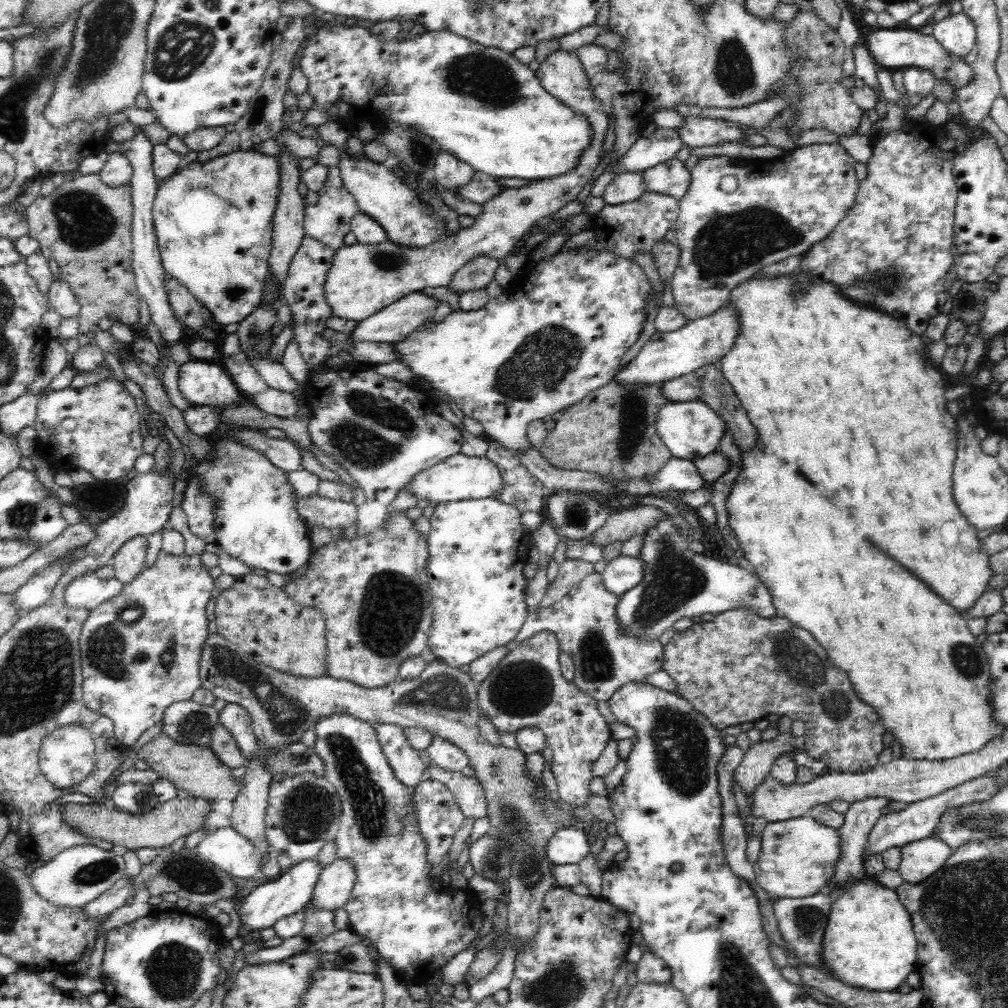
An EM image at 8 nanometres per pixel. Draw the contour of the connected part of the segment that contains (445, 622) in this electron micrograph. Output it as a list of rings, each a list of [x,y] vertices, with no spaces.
[[[494,497],[476,498],[474,500],[459,500],[458,502],[441,502],[436,505],[432,516],[429,519],[430,531],[426,536],[428,558],[426,558],[426,574],[429,587],[431,588],[432,602],[434,607],[433,621],[429,630],[427,647],[434,654],[436,659],[440,659],[447,666],[458,669],[460,666],[470,666],[479,656],[494,650],[495,648],[506,647],[509,642],[516,638],[520,632],[530,610],[525,601],[525,590],[527,579],[524,577],[524,566],[528,562],[529,540],[526,530],[521,524],[522,513],[516,507],[500,503]]]

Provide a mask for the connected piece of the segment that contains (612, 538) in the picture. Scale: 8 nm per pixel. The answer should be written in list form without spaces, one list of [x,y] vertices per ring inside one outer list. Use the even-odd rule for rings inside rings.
[[[636,504],[616,514],[610,514],[605,524],[590,536],[589,542],[604,548],[611,542],[623,543],[633,536],[644,535],[645,531],[657,524],[662,511],[652,506]]]

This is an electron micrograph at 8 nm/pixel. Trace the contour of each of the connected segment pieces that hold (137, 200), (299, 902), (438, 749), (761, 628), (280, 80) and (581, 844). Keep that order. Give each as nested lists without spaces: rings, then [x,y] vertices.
[[[140,127],[136,128],[136,134],[124,144],[120,145],[118,152],[128,157],[129,163],[132,165],[133,173],[131,177],[132,184],[132,202],[133,202],[133,219],[131,237],[133,240],[133,249],[131,256],[131,265],[135,278],[135,285],[138,294],[144,298],[149,309],[150,322],[157,328],[160,339],[163,341],[164,350],[158,350],[158,364],[154,371],[156,378],[162,380],[164,369],[168,365],[170,359],[169,348],[182,336],[182,323],[175,316],[175,312],[171,307],[169,296],[165,287],[167,281],[166,271],[160,260],[158,245],[156,242],[156,233],[152,228],[152,202],[154,194],[156,194],[157,179],[152,173],[150,167],[150,154],[152,154],[152,143],[142,133]]]
[[[312,856],[312,858],[304,858],[301,862],[294,863],[286,873],[279,875],[273,882],[259,881],[243,898],[244,904],[240,908],[240,916],[235,918],[235,926],[243,926],[250,931],[262,931],[274,927],[277,920],[302,912],[311,902],[322,870],[324,867],[318,862],[317,857]]]
[[[433,735],[430,744],[425,748],[431,762],[446,770],[460,771],[470,764],[468,755],[452,741]]]
[[[736,608],[734,610],[727,610],[726,612],[717,614],[713,621],[694,623],[687,630],[676,632],[671,641],[663,647],[662,656],[661,670],[666,672],[675,682],[675,693],[684,698],[684,701],[688,701],[696,712],[702,713],[717,731],[723,732],[724,728],[741,725],[743,722],[754,723],[761,718],[767,717],[769,714],[780,714],[781,717],[787,716],[792,720],[802,720],[806,724],[807,731],[804,736],[807,738],[807,742],[804,744],[804,750],[812,758],[824,762],[830,773],[865,773],[879,763],[880,753],[884,750],[882,738],[884,738],[884,733],[886,732],[880,715],[871,706],[868,706],[858,698],[858,695],[854,692],[854,688],[852,688],[852,684],[850,684],[850,680],[848,680],[848,676],[842,670],[838,670],[836,666],[832,666],[826,650],[808,632],[796,630],[796,626],[788,619],[778,616],[762,618],[748,609]]]
[[[288,16],[289,21],[286,23],[286,28],[282,32],[282,41],[278,50],[274,50],[271,55],[270,62],[264,74],[262,86],[256,91],[254,97],[251,98],[248,108],[244,116],[238,122],[235,122],[235,129],[232,132],[227,132],[222,139],[222,142],[212,150],[205,150],[199,153],[197,160],[200,162],[208,162],[213,158],[224,156],[236,150],[254,149],[256,144],[262,144],[268,138],[274,138],[274,134],[283,128],[280,121],[284,112],[284,95],[286,94],[288,78],[293,56],[300,52],[300,46],[304,37],[304,27],[308,23],[307,16]]]
[[[572,824],[558,829],[547,842],[547,857],[553,865],[578,865],[592,845],[583,827]]]

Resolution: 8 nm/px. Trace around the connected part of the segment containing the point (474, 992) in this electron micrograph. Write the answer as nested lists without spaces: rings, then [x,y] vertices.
[[[510,946],[506,947],[499,963],[484,978],[475,984],[469,985],[470,998],[475,1003],[495,994],[502,988],[508,988],[515,971],[516,952]]]

